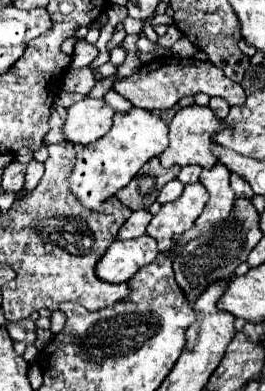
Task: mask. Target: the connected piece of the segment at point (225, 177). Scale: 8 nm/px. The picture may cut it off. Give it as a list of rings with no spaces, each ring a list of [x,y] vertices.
[[[217,162],[213,168],[203,170],[199,180],[205,184],[211,198],[209,198],[203,214],[195,220],[195,226],[191,230],[175,236],[175,240],[173,240],[175,246],[169,252],[165,252],[165,256],[171,258],[171,260],[177,258],[185,250],[185,246],[187,246],[187,242],[191,238],[199,238],[203,232],[213,230],[217,224],[225,222],[229,218],[229,214],[231,214],[235,194],[233,194],[231,186],[229,186],[229,170],[221,162]]]

